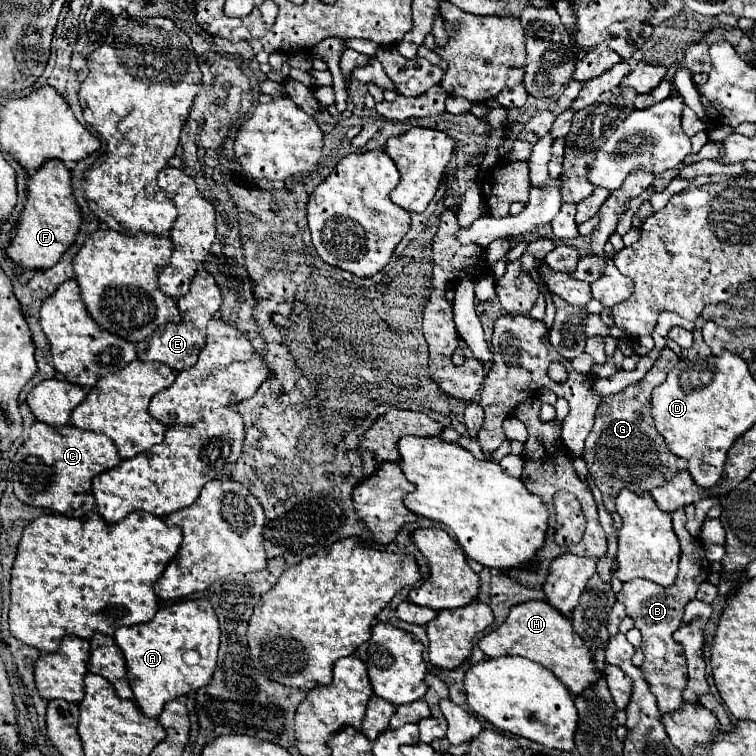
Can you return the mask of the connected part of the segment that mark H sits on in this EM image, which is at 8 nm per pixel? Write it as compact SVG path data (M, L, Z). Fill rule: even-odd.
M525 602L513 606L509 612L507 620L493 630L491 634L483 636L479 640L479 648L489 656L489 658L499 658L499 656L523 656L533 662L539 662L547 670L551 670L561 682L569 688L571 694L581 694L589 686L593 686L601 678L601 670L595 668L593 664L593 654L589 648L585 648L585 642L581 636L573 630L571 620L565 618L559 610L553 610L547 602Z

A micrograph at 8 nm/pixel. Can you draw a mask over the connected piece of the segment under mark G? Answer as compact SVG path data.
M663 348L661 358L645 374L643 380L627 386L617 394L603 396L601 406L597 408L597 414L595 414L595 426L589 438L585 440L583 460L587 464L591 478L595 481L595 486L603 494L603 502L609 514L613 516L615 528L621 526L621 516L615 510L615 496L619 494L621 488L629 488L641 494L655 486L661 486L661 482L667 482L679 470L687 470L687 462L669 452L663 438L657 436L657 430L653 430L653 418L649 418L649 398L653 388L665 380L665 374L677 362L679 362L679 356L673 350Z

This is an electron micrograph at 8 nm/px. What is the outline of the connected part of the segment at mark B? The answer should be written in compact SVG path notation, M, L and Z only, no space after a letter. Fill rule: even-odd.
M685 510L671 512L673 518L673 530L681 544L681 560L679 560L679 576L675 584L663 588L651 580L631 580L625 582L621 592L617 594L617 600L625 604L627 616L633 620L635 628L641 632L643 642L641 650L645 654L645 662L641 666L643 678L649 684L649 690L655 694L659 710L665 714L669 710L679 710L683 706L683 690L687 684L687 664L683 648L673 640L673 632L679 628L685 604L695 598L697 588L701 582L709 578L709 560L705 558L705 548L699 542L697 536L691 536L685 530Z

